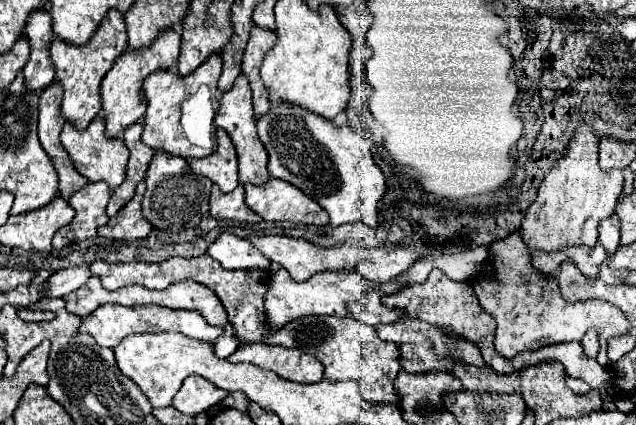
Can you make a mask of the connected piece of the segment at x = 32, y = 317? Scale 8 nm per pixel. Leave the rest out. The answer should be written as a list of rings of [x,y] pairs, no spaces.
[[[21,309],[19,317],[23,317],[25,321],[41,321],[41,319],[51,319],[53,313],[47,313],[47,311],[33,311],[33,309]]]

